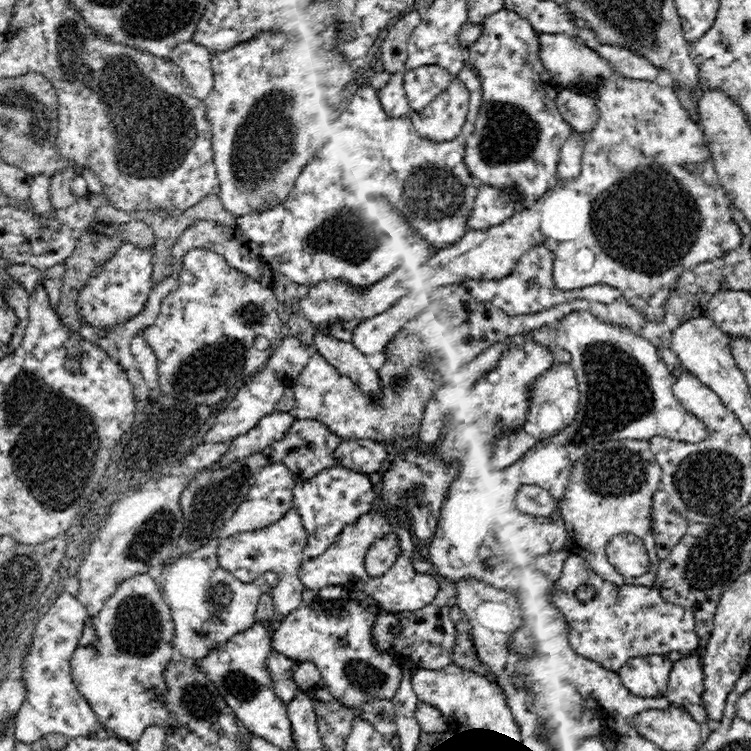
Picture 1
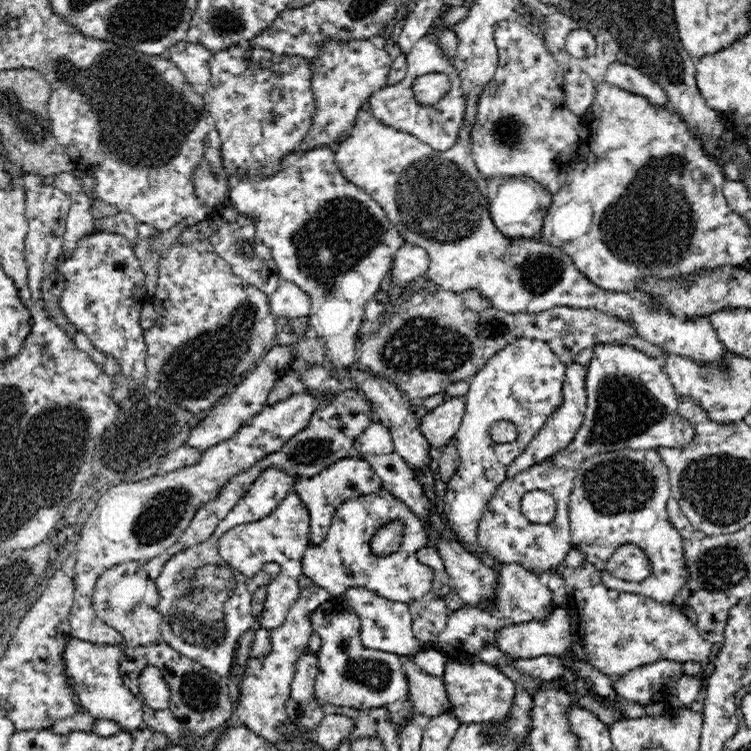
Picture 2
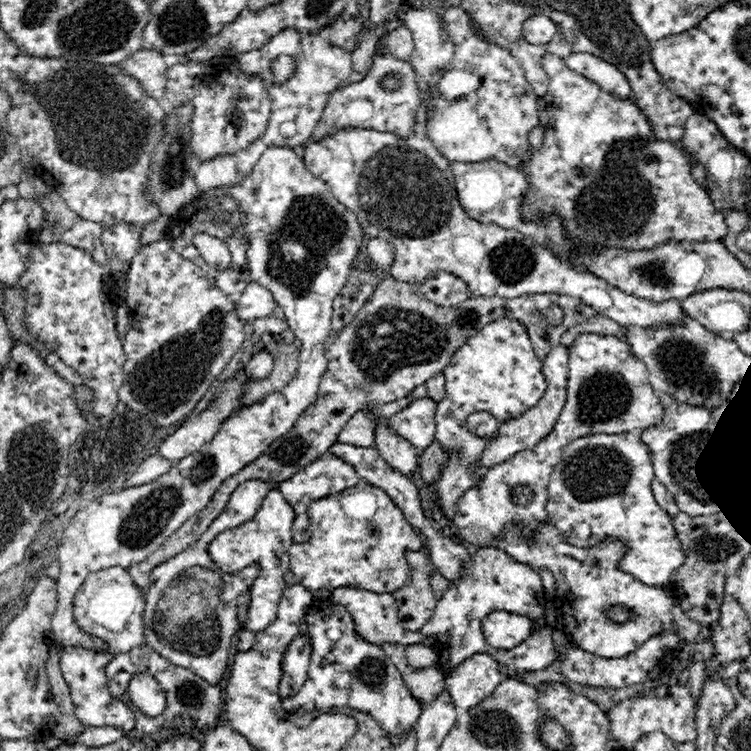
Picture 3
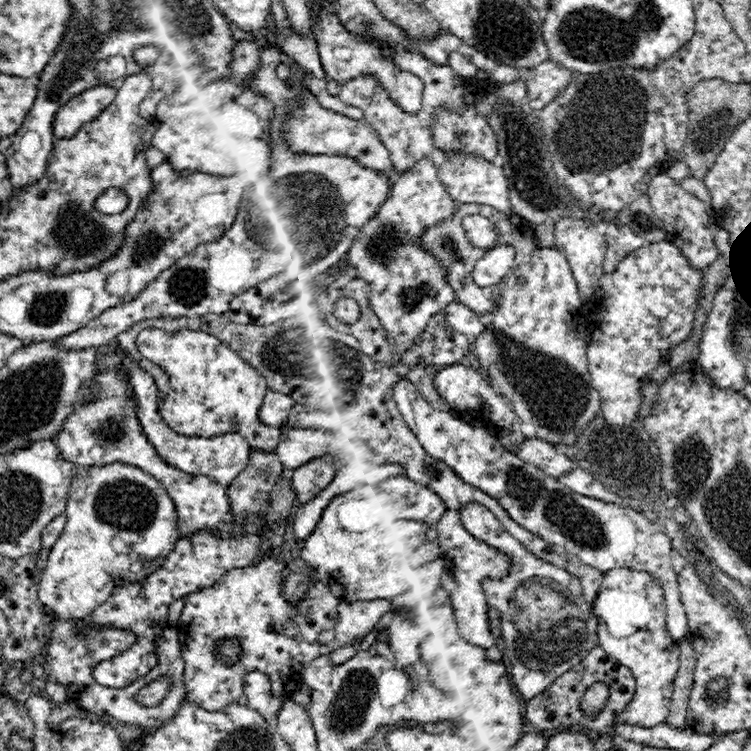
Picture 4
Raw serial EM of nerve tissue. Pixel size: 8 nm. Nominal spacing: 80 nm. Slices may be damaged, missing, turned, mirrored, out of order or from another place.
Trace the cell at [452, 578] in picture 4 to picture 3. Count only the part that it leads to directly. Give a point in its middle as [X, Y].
[264, 541]

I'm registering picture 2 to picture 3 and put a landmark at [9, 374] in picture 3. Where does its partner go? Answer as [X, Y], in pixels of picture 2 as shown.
[35, 360]

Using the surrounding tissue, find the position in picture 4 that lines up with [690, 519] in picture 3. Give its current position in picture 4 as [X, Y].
[33, 556]

